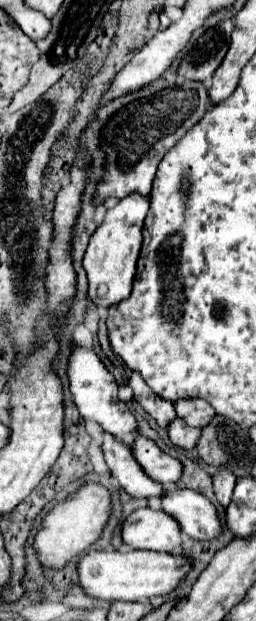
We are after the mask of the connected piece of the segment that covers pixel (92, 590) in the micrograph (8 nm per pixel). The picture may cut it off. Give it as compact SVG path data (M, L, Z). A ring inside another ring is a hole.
M130 550L130 552L88 552L78 564L78 582L86 594L100 600L146 600L152 596L166 596L174 592L180 582L190 572L190 558L170 552L152 552L152 550Z

